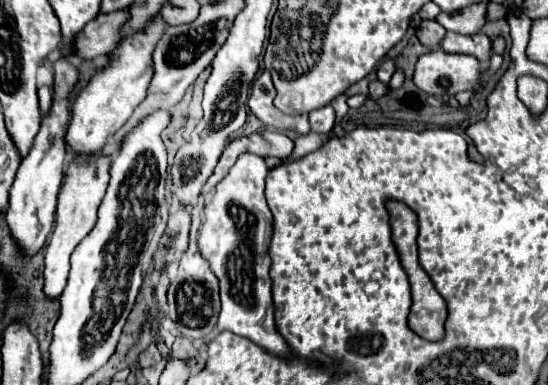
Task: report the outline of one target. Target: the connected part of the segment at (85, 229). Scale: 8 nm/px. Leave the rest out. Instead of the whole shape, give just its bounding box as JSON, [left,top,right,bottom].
[43,155,109,301]

